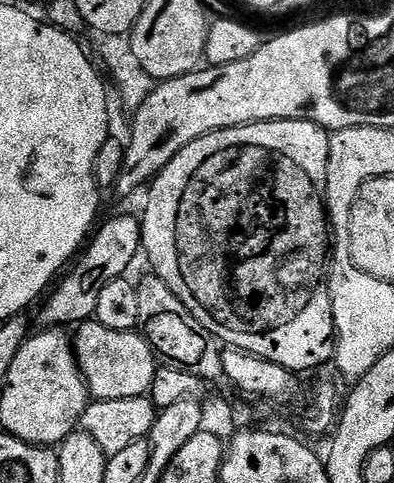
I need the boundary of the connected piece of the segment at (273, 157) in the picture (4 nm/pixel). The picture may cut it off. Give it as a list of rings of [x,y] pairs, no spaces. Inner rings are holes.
[[[268,120],[201,136],[184,146],[184,150],[180,150],[180,154],[176,154],[176,158],[172,158],[168,166],[164,166],[154,177],[145,193],[146,209],[140,212],[142,247],[151,260],[153,275],[159,276],[170,287],[172,294],[188,306],[192,318],[196,318],[196,322],[200,322],[200,326],[207,328],[211,336],[223,345],[284,366],[295,374],[310,372],[321,364],[329,365],[334,359],[334,315],[328,283],[328,252],[326,256],[326,243],[332,240],[326,199],[330,138],[331,133],[327,129],[307,120]]]

